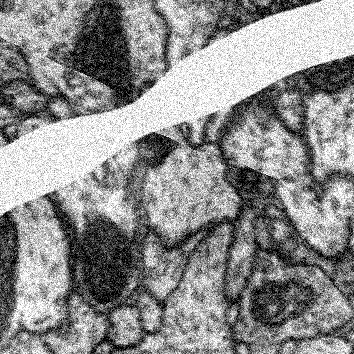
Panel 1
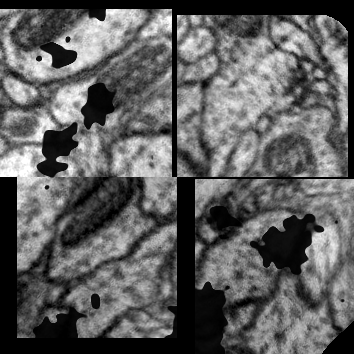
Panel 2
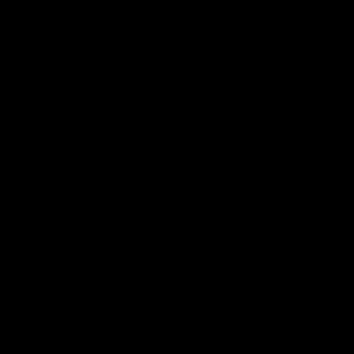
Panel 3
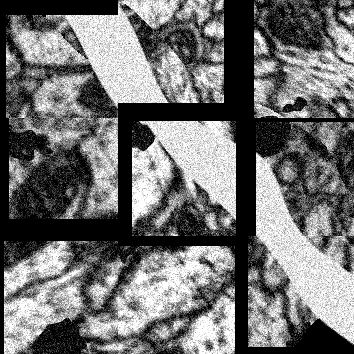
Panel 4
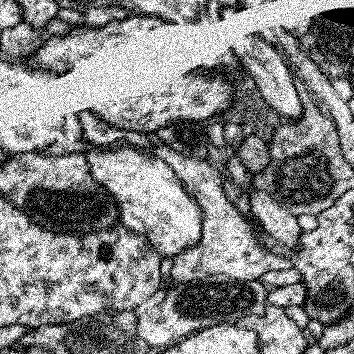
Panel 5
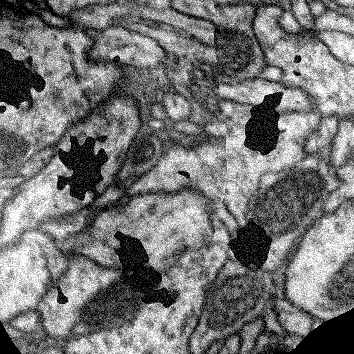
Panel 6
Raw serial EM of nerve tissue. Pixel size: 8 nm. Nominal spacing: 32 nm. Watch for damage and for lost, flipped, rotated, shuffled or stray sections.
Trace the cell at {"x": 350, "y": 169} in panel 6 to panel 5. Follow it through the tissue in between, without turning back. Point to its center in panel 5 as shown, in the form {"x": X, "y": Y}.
{"x": 280, "y": 338}

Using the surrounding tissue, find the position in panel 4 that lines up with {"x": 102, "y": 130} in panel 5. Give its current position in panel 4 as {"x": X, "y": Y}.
{"x": 107, "y": 274}

